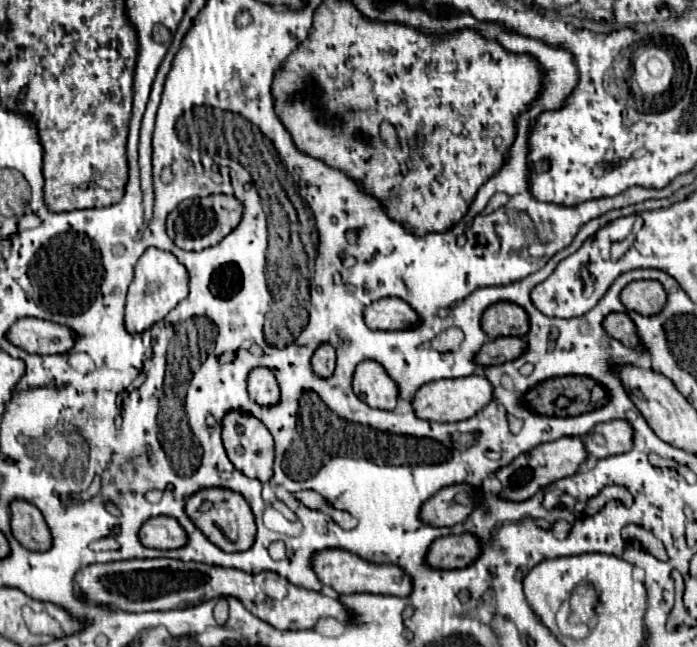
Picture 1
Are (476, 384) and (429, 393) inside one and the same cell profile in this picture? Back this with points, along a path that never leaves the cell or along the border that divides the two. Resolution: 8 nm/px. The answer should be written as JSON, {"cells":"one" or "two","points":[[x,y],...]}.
{"cells":"one","points":[[452,402]]}

